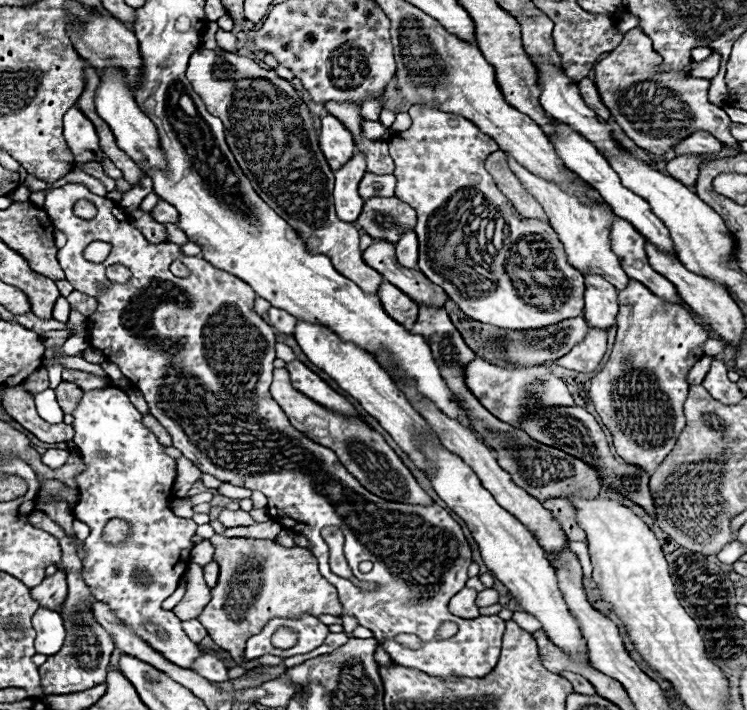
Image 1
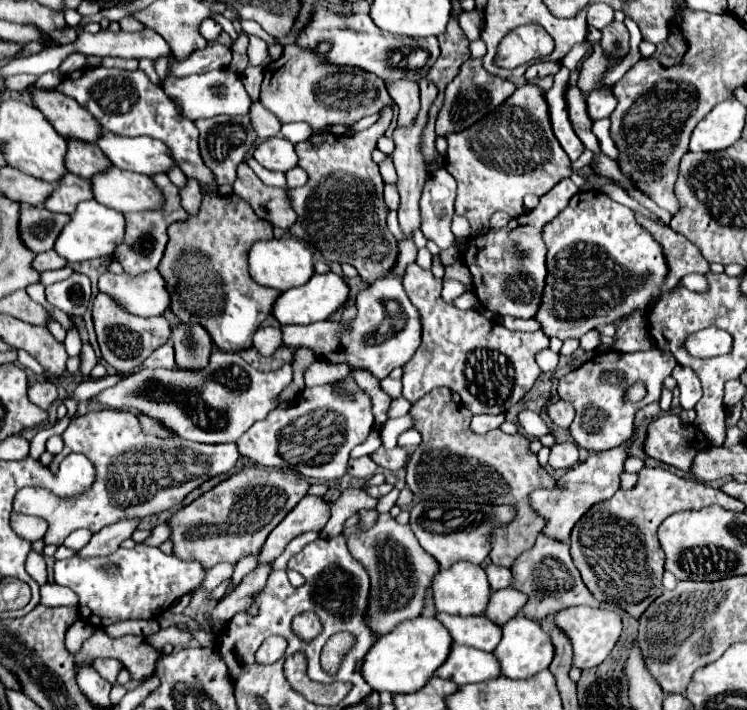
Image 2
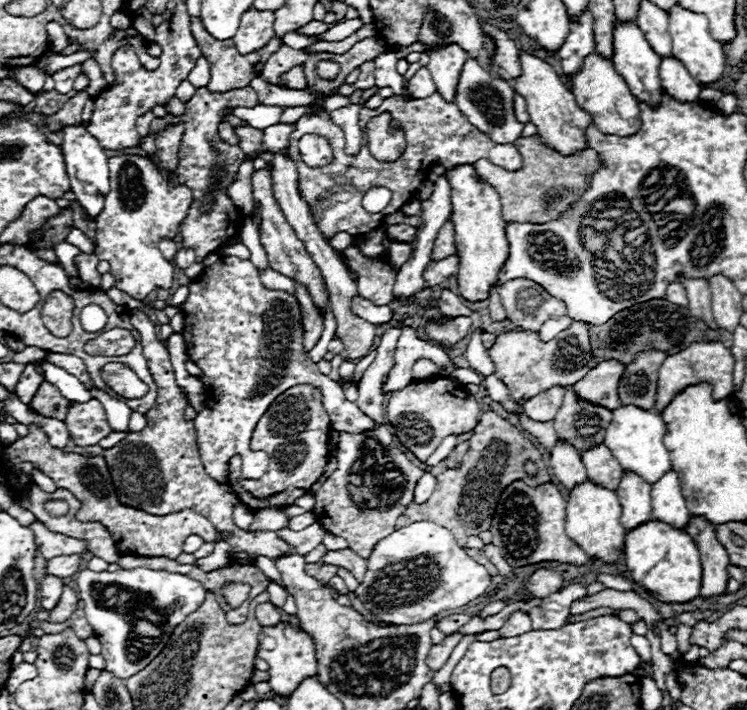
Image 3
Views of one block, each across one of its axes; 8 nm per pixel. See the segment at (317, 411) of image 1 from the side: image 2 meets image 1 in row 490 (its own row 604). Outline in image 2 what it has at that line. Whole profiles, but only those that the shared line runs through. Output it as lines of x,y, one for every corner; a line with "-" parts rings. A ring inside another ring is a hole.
380,514
376,526
366,532
346,528
348,548
352,556
364,564
370,574
370,604
368,624
376,634
388,634
400,622
420,616
424,608
426,590
432,586
432,578
440,570
440,564
416,542
410,526
398,524
390,514

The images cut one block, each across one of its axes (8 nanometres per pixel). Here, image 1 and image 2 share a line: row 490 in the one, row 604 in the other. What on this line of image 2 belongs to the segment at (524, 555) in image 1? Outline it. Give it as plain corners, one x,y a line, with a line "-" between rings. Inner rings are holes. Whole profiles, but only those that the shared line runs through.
456,562
448,570
440,570
432,582
438,612
460,616
482,616
490,602
490,584
482,566

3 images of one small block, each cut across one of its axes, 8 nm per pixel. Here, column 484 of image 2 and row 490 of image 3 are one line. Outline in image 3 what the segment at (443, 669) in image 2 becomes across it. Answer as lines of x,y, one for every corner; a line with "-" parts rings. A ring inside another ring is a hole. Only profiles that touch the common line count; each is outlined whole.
674,470
662,476
658,484
652,484
652,516
678,530
684,530
690,522
690,512
682,498
680,480

